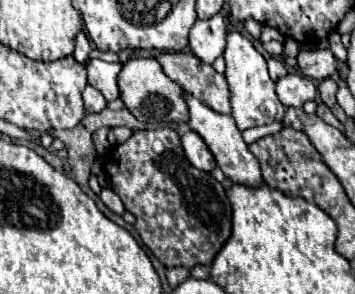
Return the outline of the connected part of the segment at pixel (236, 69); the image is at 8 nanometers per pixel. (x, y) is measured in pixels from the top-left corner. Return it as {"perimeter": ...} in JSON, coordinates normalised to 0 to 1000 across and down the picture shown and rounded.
{"perimeter":[[[648,109],[637,170],[631,170],[631,197],[637,197],[637,272],[648,286],[648,320],[654,320],[654,340],[648,340],[654,347],[654,401],[665,408],[670,442],[687,449],[715,429],[744,429],[772,408],[794,408],[806,361],[783,340],[777,286],[755,259],[749,204],[710,156],[710,143],[670,109]]]}

